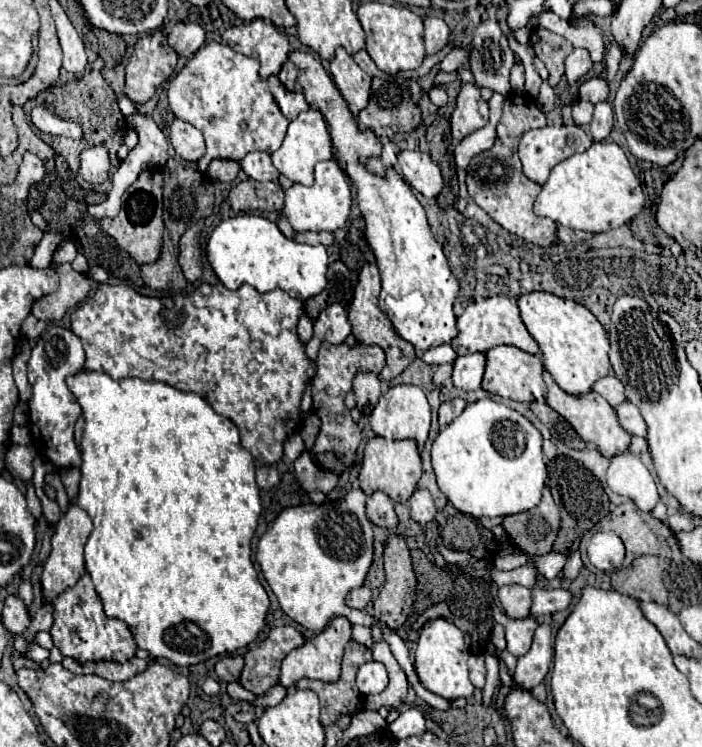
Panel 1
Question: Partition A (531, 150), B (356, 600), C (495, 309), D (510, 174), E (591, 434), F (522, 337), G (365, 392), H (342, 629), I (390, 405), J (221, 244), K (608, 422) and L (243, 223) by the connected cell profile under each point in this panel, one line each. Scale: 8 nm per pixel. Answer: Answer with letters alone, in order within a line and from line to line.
A
B
C F
D
E K
G
H
I
J L

